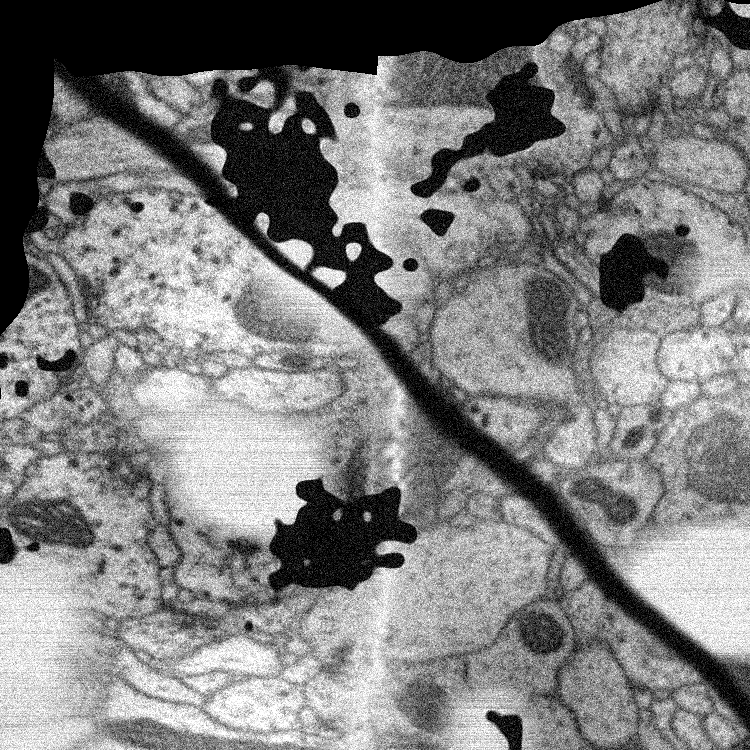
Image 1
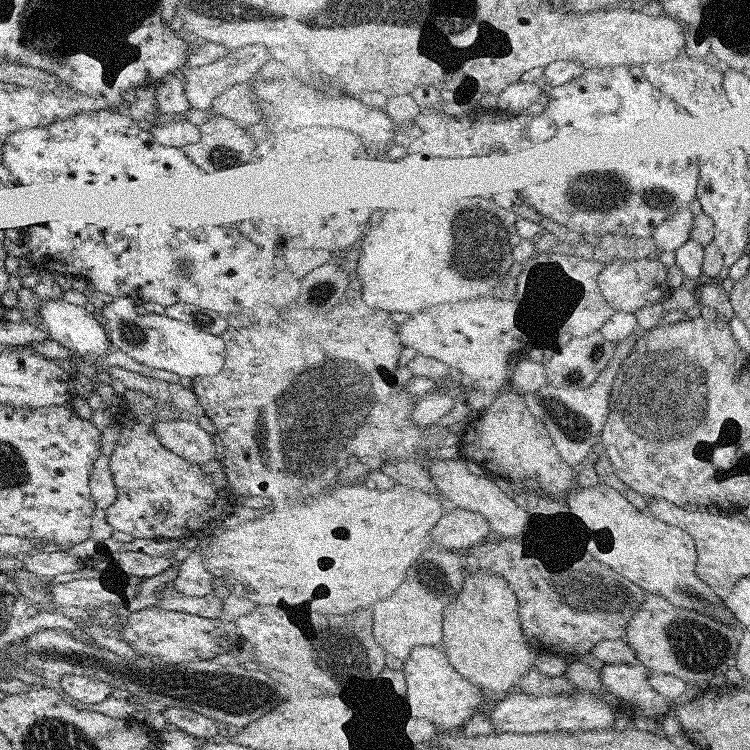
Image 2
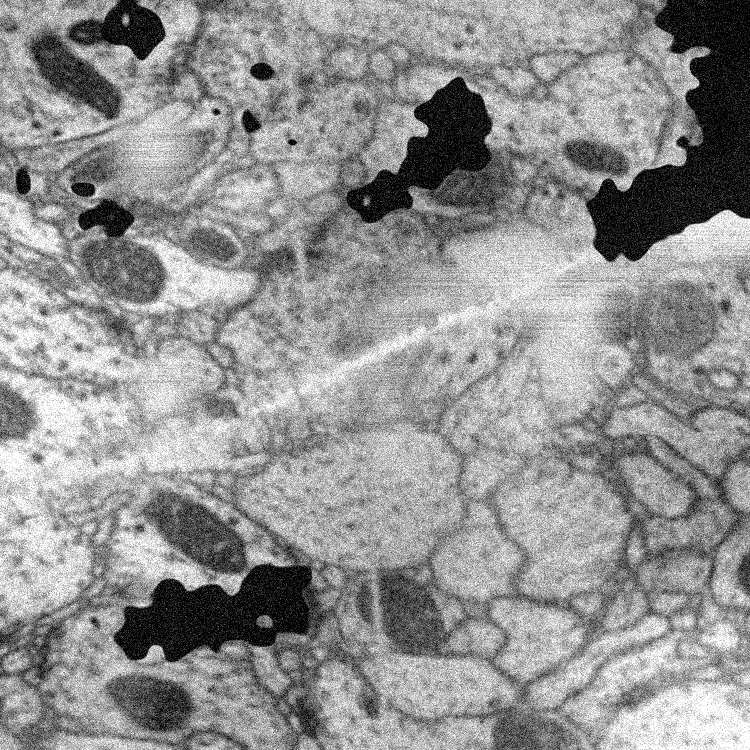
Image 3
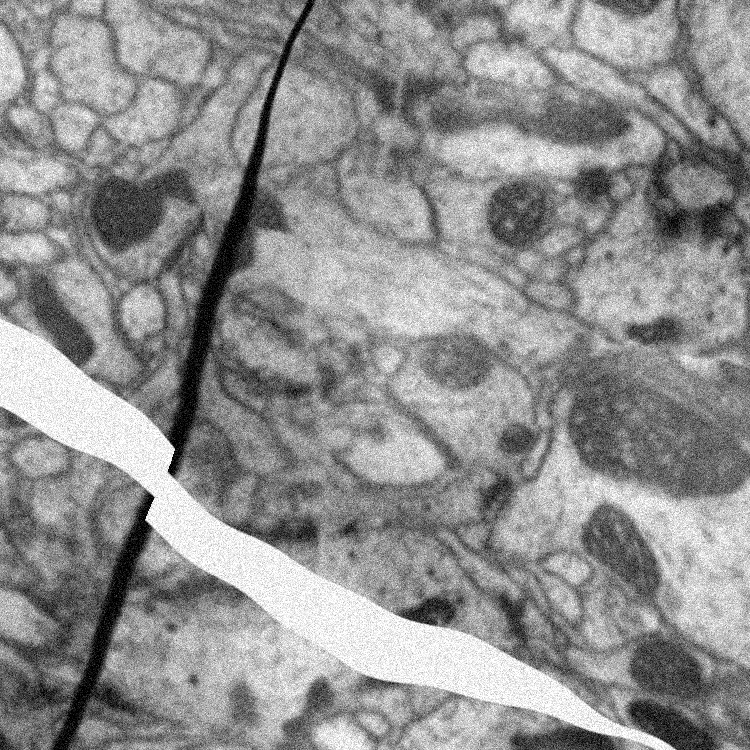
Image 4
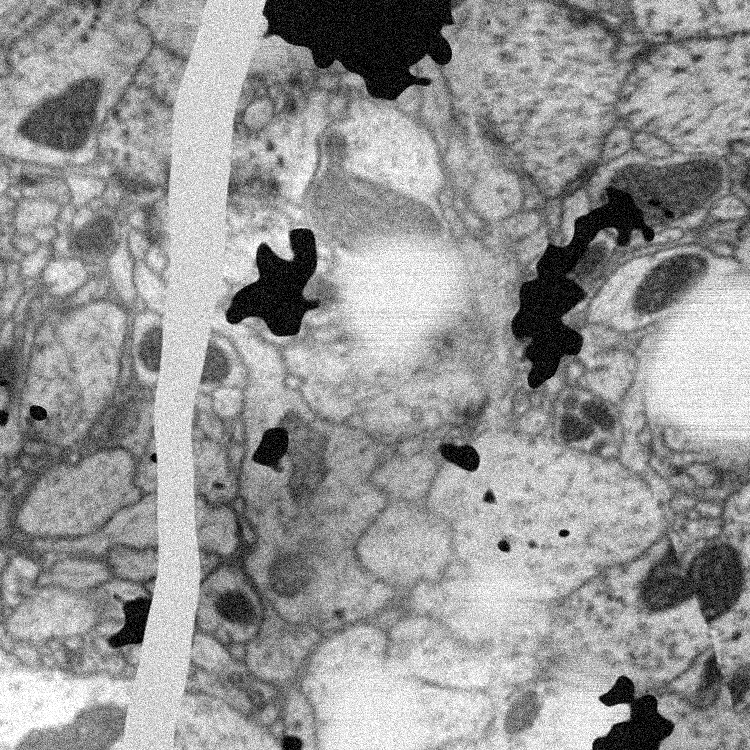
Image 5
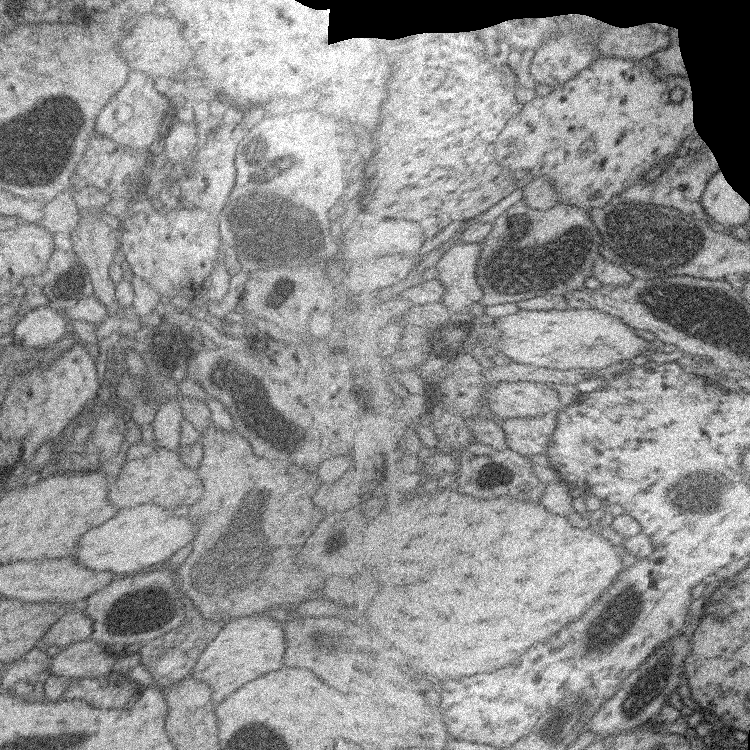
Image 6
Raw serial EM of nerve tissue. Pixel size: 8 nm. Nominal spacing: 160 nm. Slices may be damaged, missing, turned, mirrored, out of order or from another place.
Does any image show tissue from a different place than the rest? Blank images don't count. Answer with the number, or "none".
4

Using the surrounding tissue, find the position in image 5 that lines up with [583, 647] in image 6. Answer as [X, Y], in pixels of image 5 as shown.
[670, 587]

